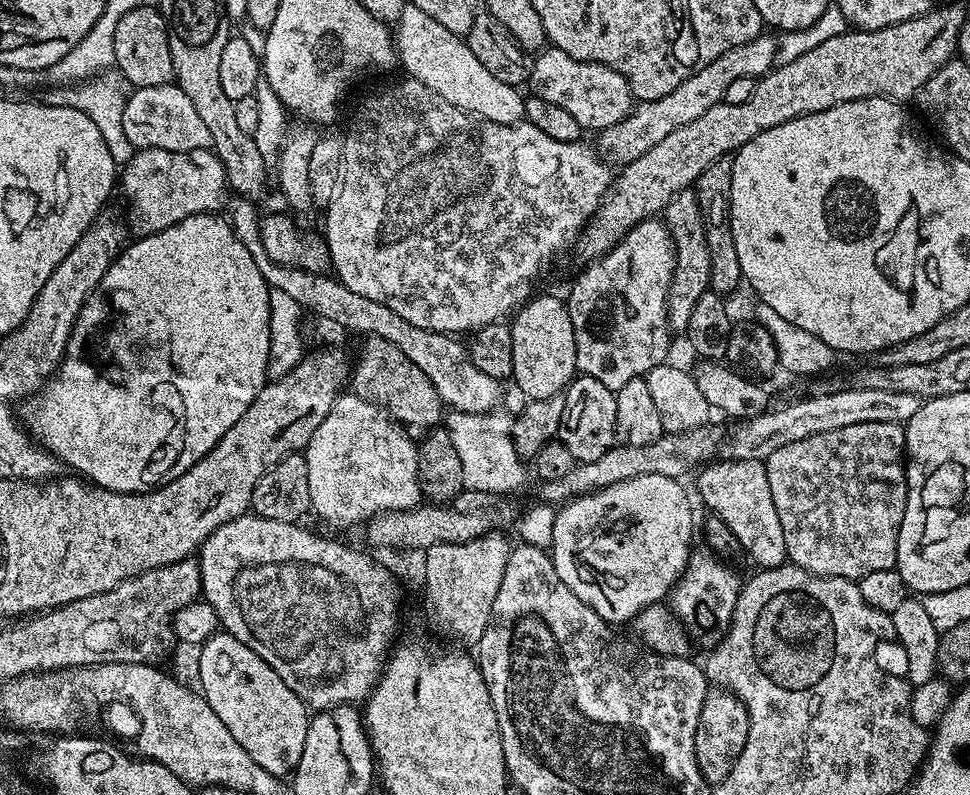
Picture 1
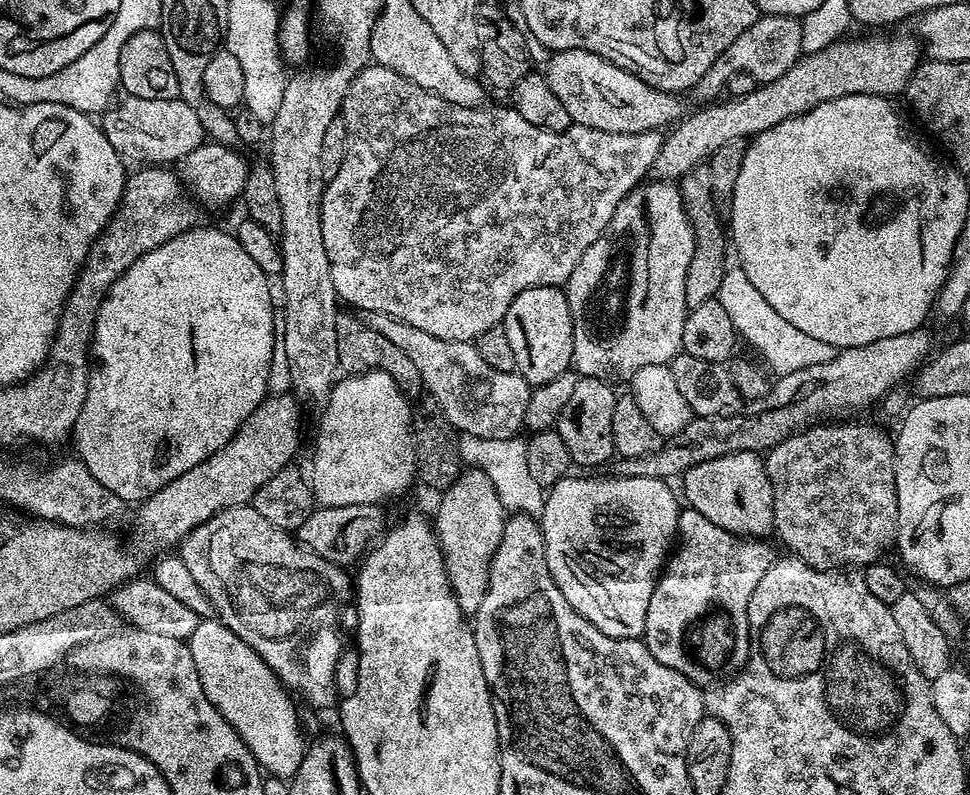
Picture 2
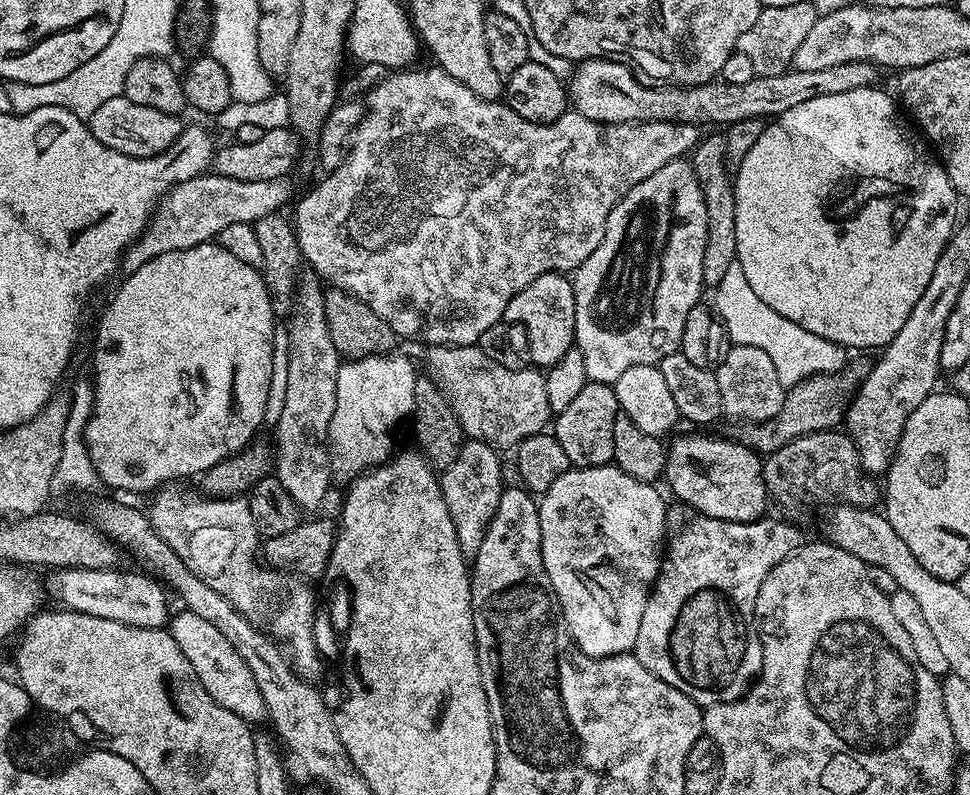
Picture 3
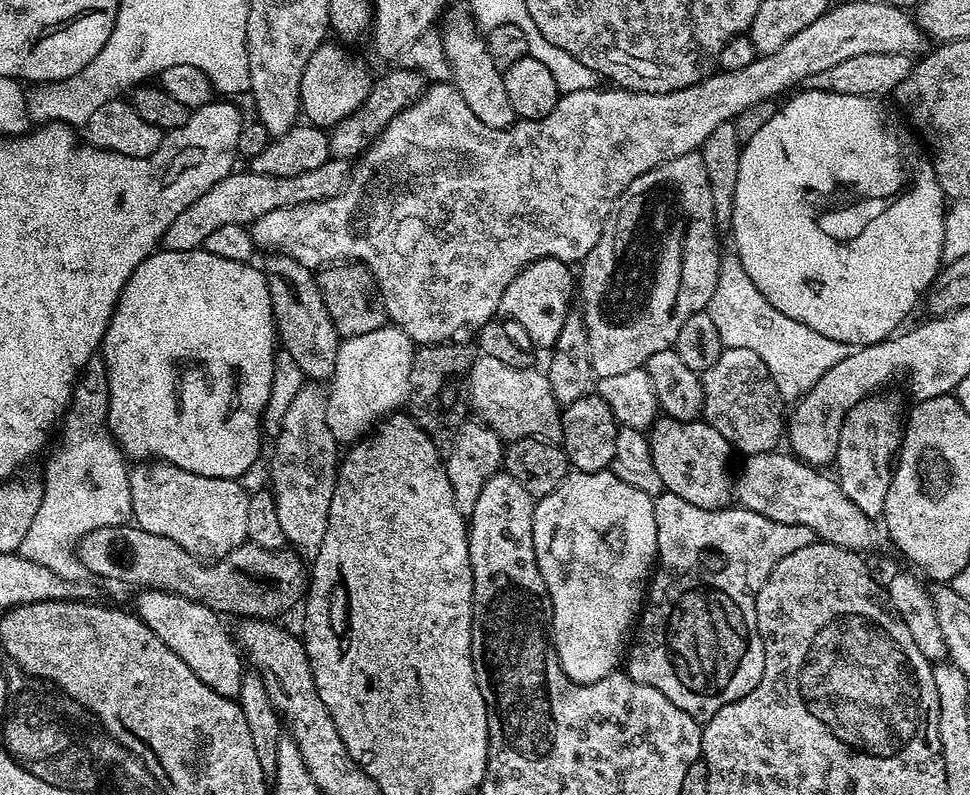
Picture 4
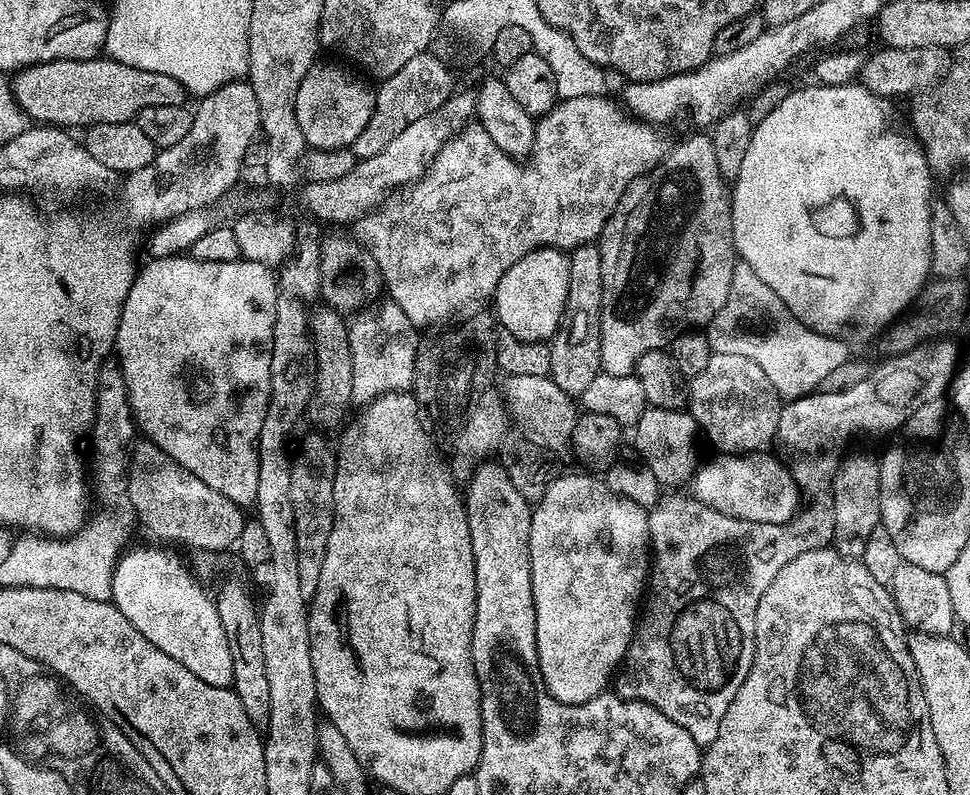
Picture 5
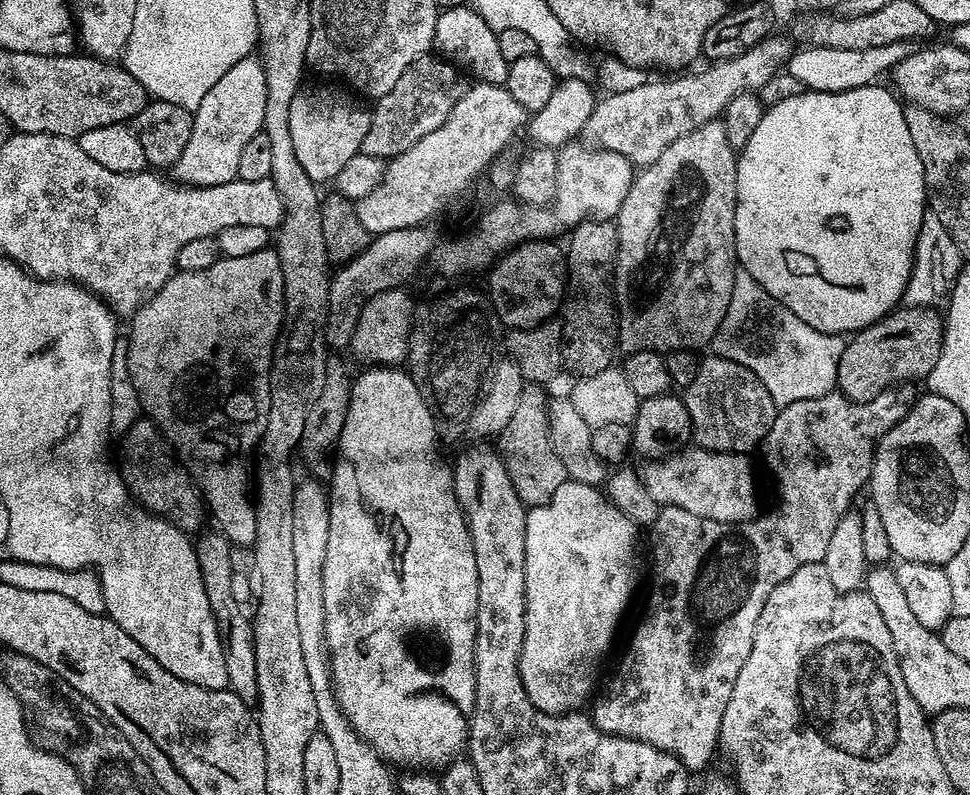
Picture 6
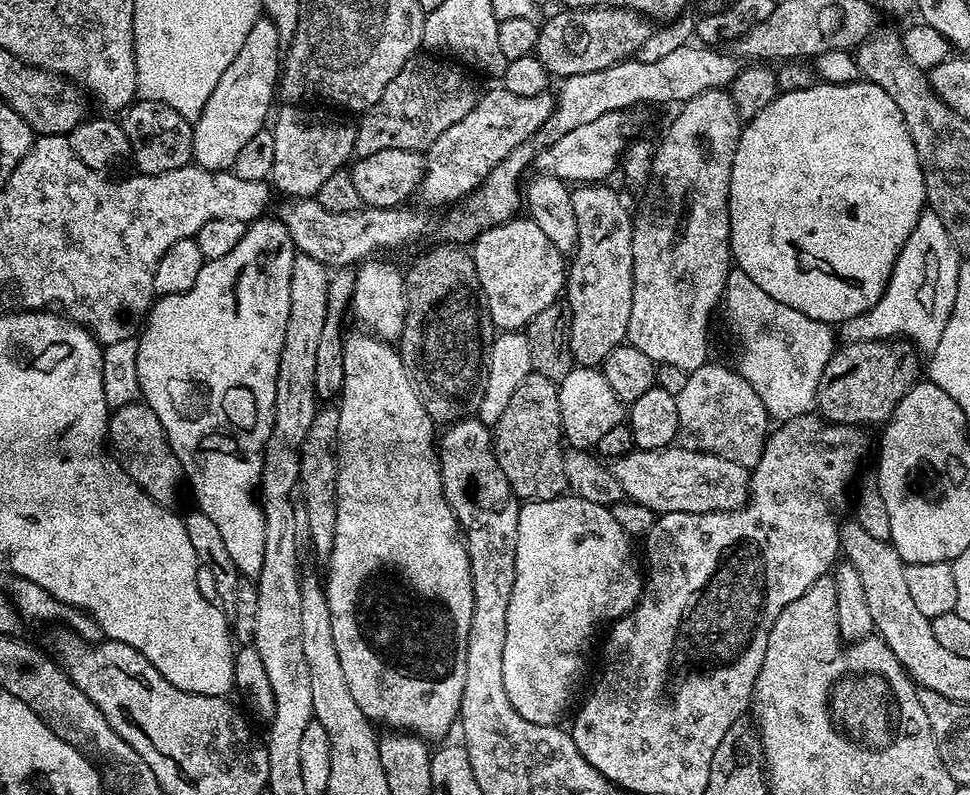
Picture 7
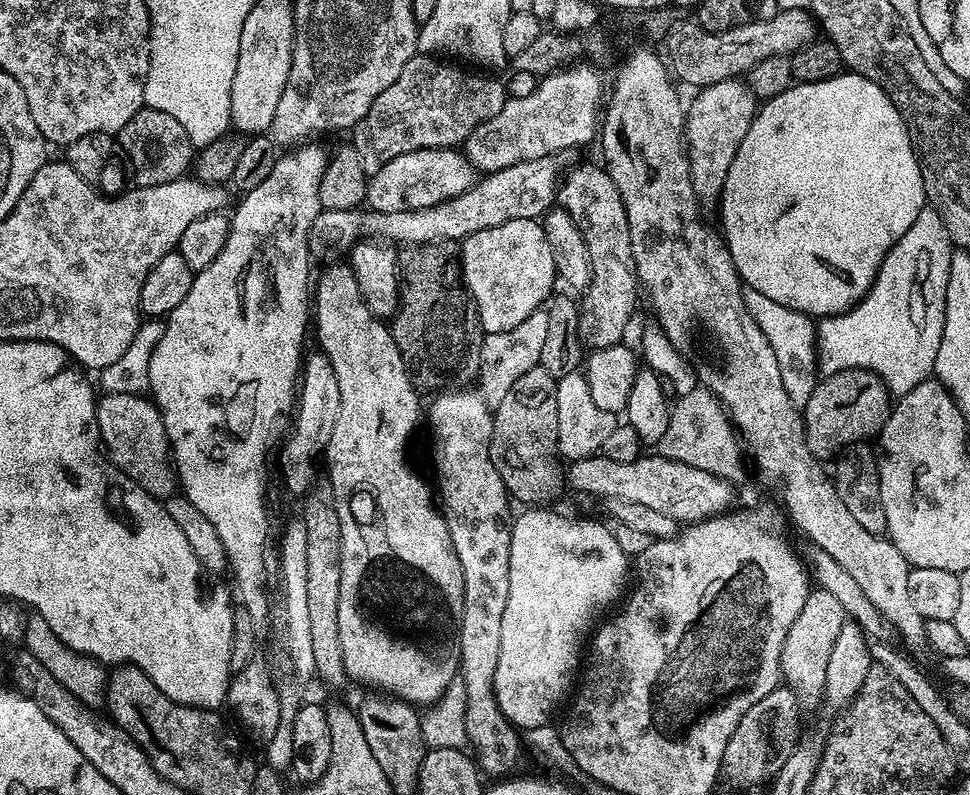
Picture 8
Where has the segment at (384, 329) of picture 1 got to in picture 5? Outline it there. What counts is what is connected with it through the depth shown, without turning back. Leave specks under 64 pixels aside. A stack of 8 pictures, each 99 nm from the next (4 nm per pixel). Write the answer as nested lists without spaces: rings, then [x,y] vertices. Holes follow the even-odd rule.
[[[518,374],[517,376],[508,376],[505,381],[502,395],[511,419],[515,423],[517,420],[520,423],[517,425],[521,429],[527,430],[533,437],[538,438],[549,452],[561,454],[560,452],[565,451],[567,453],[572,446],[572,435],[578,415],[578,408],[573,397],[558,390],[558,386],[554,386],[552,377],[549,375]]]

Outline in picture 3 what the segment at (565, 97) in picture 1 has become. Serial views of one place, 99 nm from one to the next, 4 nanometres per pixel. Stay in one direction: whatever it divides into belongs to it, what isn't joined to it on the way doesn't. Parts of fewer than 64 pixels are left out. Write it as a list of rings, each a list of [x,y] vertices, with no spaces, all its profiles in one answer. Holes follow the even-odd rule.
[[[581,60],[567,81],[566,87],[570,104],[586,118],[603,124],[641,124],[651,120],[661,120],[671,124],[721,124],[727,126],[734,122],[742,122],[742,118],[775,118],[786,114],[786,110],[794,110],[794,106],[802,106],[802,102],[810,102],[810,98],[822,98],[826,94],[846,94],[846,90],[862,90],[873,87],[877,83],[877,65],[859,60],[858,62],[842,62],[842,66],[830,66],[827,70],[798,70],[795,66],[782,74],[755,76],[750,82],[739,86],[730,86],[719,78],[708,84],[693,84],[690,88],[678,88],[674,84],[657,84],[655,86],[642,83],[635,72],[626,64],[613,60]]]

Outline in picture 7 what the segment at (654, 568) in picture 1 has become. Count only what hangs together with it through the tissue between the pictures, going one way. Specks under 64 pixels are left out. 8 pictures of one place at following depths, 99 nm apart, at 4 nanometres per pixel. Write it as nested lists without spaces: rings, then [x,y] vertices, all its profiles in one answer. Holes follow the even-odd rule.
[[[565,494],[553,500],[529,500],[521,503],[518,514],[518,546],[516,547],[516,577],[514,578],[514,594],[510,594],[510,610],[506,618],[506,646],[502,646],[502,686],[506,690],[506,698],[510,698],[510,706],[526,718],[526,722],[535,724],[556,724],[563,714],[564,707],[572,700],[572,691],[588,664],[588,651],[592,648],[592,639],[600,627],[611,625],[613,622],[624,619],[636,607],[640,594],[644,591],[642,568],[636,565],[636,556],[632,553],[633,541],[618,526],[611,507],[598,502],[586,502],[586,498],[578,498]]]

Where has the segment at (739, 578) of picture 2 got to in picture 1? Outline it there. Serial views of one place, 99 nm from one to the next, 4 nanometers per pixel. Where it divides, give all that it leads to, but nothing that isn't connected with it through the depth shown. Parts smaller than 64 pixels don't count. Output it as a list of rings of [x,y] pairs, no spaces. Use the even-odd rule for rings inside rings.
[[[697,547],[670,593],[670,607],[680,623],[695,639],[697,636],[702,643],[712,646],[719,644],[727,632],[742,587],[742,580],[736,577],[735,570],[727,568],[720,560],[723,559],[707,547]]]

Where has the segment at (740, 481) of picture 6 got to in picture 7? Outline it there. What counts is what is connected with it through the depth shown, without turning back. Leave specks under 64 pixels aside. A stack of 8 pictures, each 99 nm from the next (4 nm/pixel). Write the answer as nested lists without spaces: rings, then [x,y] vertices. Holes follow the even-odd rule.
[[[669,446],[658,450],[633,450],[610,464],[625,497],[661,512],[733,512],[748,502],[749,469],[714,454]]]

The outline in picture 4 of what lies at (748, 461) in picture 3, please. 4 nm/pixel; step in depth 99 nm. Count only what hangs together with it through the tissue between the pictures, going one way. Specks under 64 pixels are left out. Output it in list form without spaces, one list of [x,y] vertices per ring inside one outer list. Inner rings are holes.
[[[661,415],[657,418],[647,433],[648,445],[650,446],[650,454],[654,458],[654,470],[658,470],[658,478],[662,478],[664,483],[664,491],[678,494],[678,498],[684,499],[686,502],[691,502],[694,506],[702,506],[702,510],[718,510],[719,508],[729,507],[734,500],[734,488],[730,483],[730,472],[728,476],[728,463],[734,457],[734,449],[732,445],[726,442],[726,438],[722,438],[722,434],[718,434],[718,430],[714,430],[714,426],[710,426],[703,419],[699,420],[675,420],[673,416]]]

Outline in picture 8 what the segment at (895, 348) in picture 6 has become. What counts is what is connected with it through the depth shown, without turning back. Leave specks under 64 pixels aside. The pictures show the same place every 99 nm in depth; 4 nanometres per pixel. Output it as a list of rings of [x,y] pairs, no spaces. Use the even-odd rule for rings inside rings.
[[[846,368],[821,377],[804,403],[804,440],[821,460],[850,444],[875,437],[890,411],[890,393],[882,378],[865,368]]]

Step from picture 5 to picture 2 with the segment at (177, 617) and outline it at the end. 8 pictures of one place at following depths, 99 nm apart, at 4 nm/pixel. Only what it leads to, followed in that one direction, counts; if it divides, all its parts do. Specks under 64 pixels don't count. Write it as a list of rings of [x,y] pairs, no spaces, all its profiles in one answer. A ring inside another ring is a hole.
[[[219,618],[201,619],[186,643],[190,654],[194,654],[194,666],[198,669],[198,678],[202,678],[202,690],[206,690],[206,698],[210,698],[218,714],[222,714],[222,718],[226,718],[226,722],[234,726],[238,738],[242,738],[250,754],[254,754],[256,763],[268,776],[291,778],[304,761],[306,739],[300,733],[300,716],[292,705],[293,697],[289,689],[280,683],[270,666],[266,666],[264,659],[253,648],[246,646],[246,642],[242,642],[242,638],[231,632]]]

